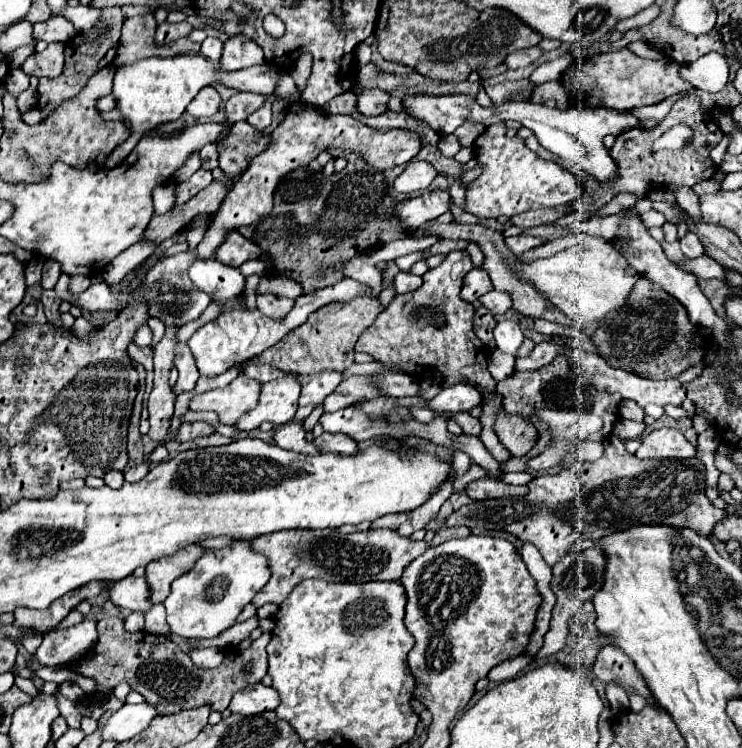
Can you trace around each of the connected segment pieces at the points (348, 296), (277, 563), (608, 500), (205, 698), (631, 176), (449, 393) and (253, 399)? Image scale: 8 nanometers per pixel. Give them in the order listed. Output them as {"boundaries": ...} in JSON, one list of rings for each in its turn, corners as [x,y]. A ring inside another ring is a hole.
{"boundaries":[[[[342,279],[336,285],[330,285],[330,287],[301,295],[295,300],[293,309],[280,320],[262,315],[258,309],[256,311],[240,309],[240,311],[222,313],[218,319],[202,325],[188,339],[188,347],[194,355],[194,361],[196,361],[196,367],[198,367],[200,375],[202,377],[216,377],[216,375],[224,373],[226,369],[230,369],[232,365],[244,363],[244,361],[252,359],[254,355],[260,355],[264,349],[276,345],[286,333],[290,333],[292,329],[305,323],[310,313],[320,309],[320,305],[326,305],[330,301],[352,301],[354,295],[362,293],[362,289],[366,289],[366,285],[362,285],[354,279]]],[[[320,529],[320,531],[278,531],[278,533],[268,533],[262,537],[256,537],[252,541],[254,551],[264,553],[270,561],[270,569],[272,569],[272,577],[266,585],[266,589],[262,589],[254,597],[252,603],[257,608],[266,605],[266,603],[274,603],[280,605],[290,593],[292,589],[302,583],[304,579],[324,579],[324,581],[348,581],[348,583],[368,583],[368,581],[398,581],[404,573],[404,569],[418,557],[422,555],[428,545],[426,541],[412,541],[408,537],[398,535],[394,529],[374,529],[374,531],[362,531],[362,533],[350,533],[350,535],[342,535],[336,529]]],[[[610,435],[610,441],[604,441],[604,455],[600,459],[576,463],[558,475],[536,477],[530,481],[530,491],[524,497],[470,501],[452,513],[446,525],[508,531],[520,541],[536,545],[552,567],[578,539],[598,541],[606,533],[628,529],[630,525],[666,523],[710,535],[726,511],[716,509],[708,501],[704,475],[706,469],[698,457],[642,461],[630,455],[616,435]]],[[[118,617],[100,619],[97,631],[100,637],[96,647],[80,659],[76,671],[84,677],[96,679],[100,685],[118,685],[122,681],[128,683],[144,697],[146,703],[154,705],[160,715],[172,715],[180,709],[198,709],[202,705],[210,705],[212,711],[224,711],[236,691],[260,683],[268,671],[266,645],[270,641],[270,633],[262,633],[256,641],[246,639],[234,647],[226,647],[224,661],[216,669],[200,669],[170,637],[160,637],[146,631],[130,633]],[[246,663],[254,663],[248,675],[240,671],[240,665]]],[[[686,95],[684,99],[678,99],[672,111],[668,113],[668,117],[662,119],[662,123],[656,129],[648,131],[642,127],[634,127],[616,137],[616,143],[610,149],[610,155],[614,155],[614,161],[618,165],[618,177],[612,183],[612,187],[602,187],[596,181],[592,181],[592,177],[580,179],[582,193],[586,193],[586,211],[596,211],[604,207],[622,191],[648,193],[650,189],[656,189],[656,187],[666,187],[666,189],[668,187],[694,187],[696,183],[710,179],[716,173],[714,163],[710,161],[710,151],[720,143],[720,139],[722,139],[720,127],[710,119],[710,115],[700,111],[700,99],[696,95]],[[678,123],[686,123],[688,127],[692,127],[694,143],[690,143],[688,147],[680,151],[654,151],[652,143],[656,141],[656,137],[660,137],[664,131],[668,131],[670,127]]],[[[454,385],[444,387],[434,399],[426,401],[426,407],[434,411],[434,415],[440,413],[456,413],[456,411],[470,411],[472,407],[480,405],[480,393],[470,385]]],[[[240,373],[230,385],[222,389],[212,389],[190,399],[190,411],[214,411],[222,425],[234,425],[246,409],[252,409],[258,403],[260,385],[258,381]]]]}

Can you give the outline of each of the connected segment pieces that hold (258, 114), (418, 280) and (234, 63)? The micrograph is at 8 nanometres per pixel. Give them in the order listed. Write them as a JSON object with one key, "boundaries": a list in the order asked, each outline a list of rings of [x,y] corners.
{"boundaries":[[[[266,101],[258,111],[254,111],[254,113],[248,117],[250,125],[254,125],[254,127],[260,129],[260,131],[268,129],[268,125],[270,125],[270,121],[272,121],[272,111],[270,111],[270,107],[272,107],[272,101]]],[[[400,271],[400,273],[394,277],[396,293],[416,291],[420,285],[422,285],[422,277],[416,277],[416,275],[410,275],[410,273],[404,273],[404,271]]],[[[232,37],[224,43],[224,53],[220,59],[220,67],[226,71],[240,71],[252,65],[262,65],[264,53],[262,47],[252,43],[248,37]]]]}

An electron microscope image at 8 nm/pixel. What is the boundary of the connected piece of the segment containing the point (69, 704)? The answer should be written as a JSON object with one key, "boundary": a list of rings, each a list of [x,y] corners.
{"boundary":[[[59,687],[54,692],[57,697],[60,714],[64,717],[69,728],[80,728],[82,715],[78,711],[74,702],[61,695]]]}

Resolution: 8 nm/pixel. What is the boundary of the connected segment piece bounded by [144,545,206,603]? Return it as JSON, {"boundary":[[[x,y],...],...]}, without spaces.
{"boundary":[[[188,545],[184,549],[178,549],[174,555],[156,559],[146,565],[144,579],[150,589],[150,601],[152,603],[164,603],[164,599],[170,593],[170,585],[176,577],[192,569],[194,559],[198,559],[206,549],[198,545]]]}

